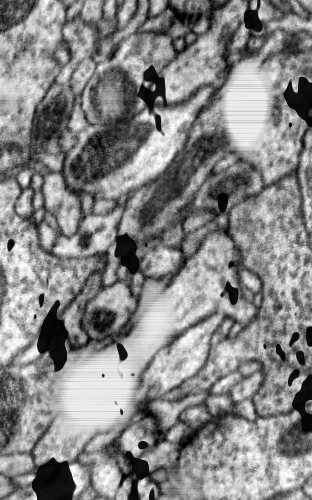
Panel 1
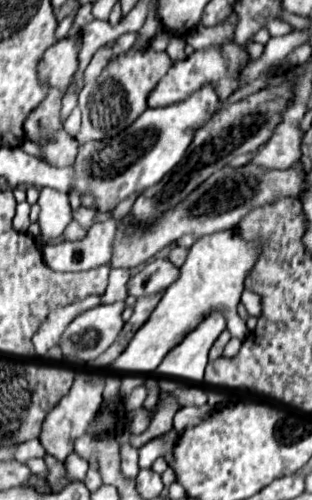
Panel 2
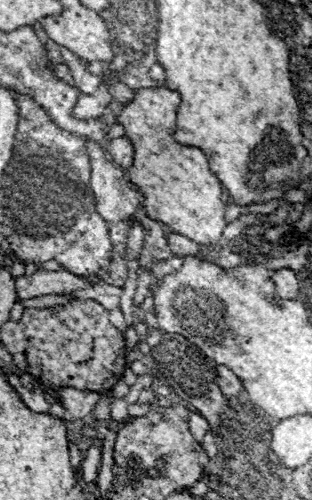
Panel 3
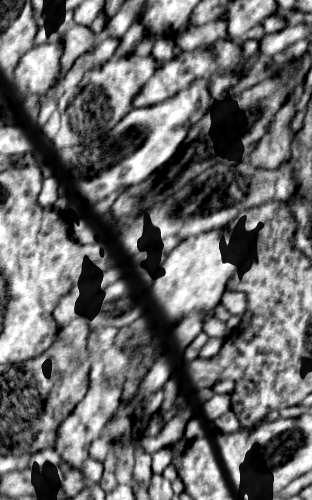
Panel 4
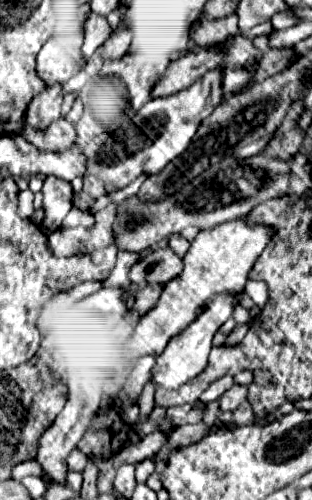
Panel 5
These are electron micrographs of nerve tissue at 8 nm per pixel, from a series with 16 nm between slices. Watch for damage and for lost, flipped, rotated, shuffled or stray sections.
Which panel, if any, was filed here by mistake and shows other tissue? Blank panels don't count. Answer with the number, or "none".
3

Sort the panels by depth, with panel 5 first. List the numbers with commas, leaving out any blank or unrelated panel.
5, 4, 2, 1

